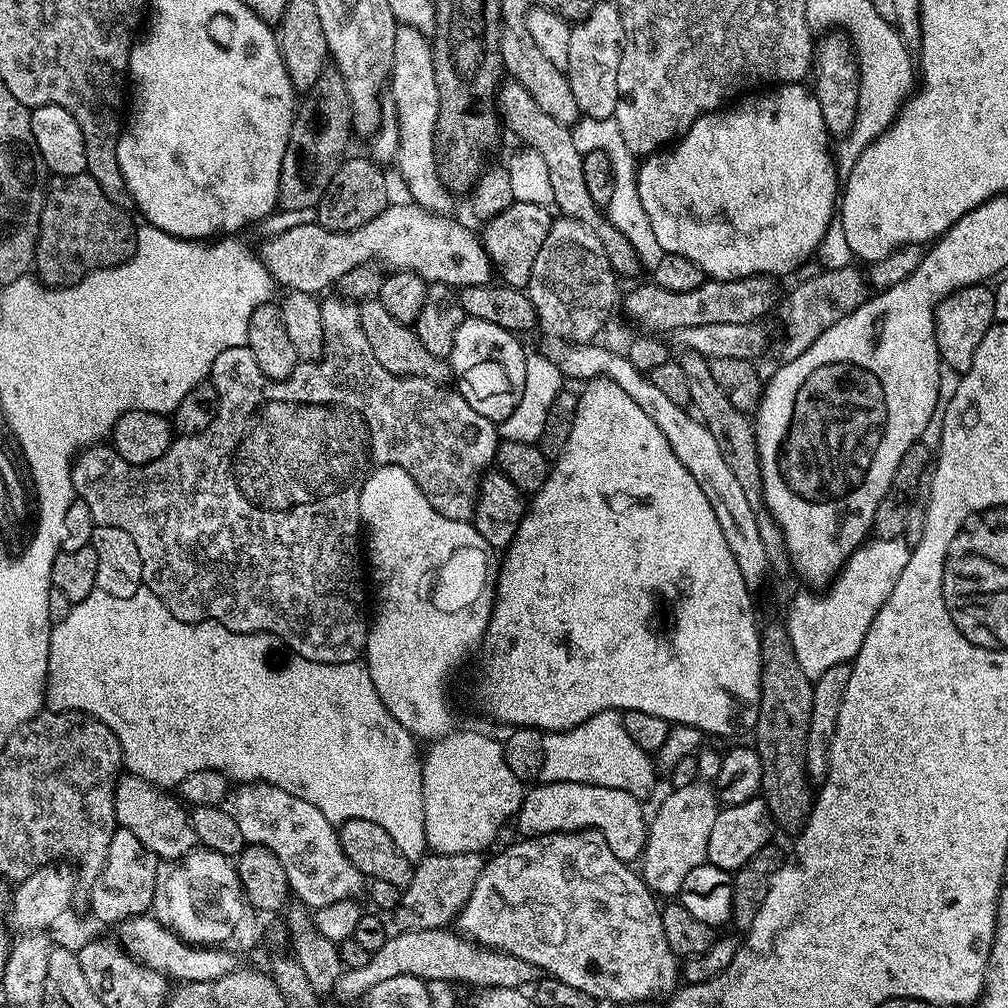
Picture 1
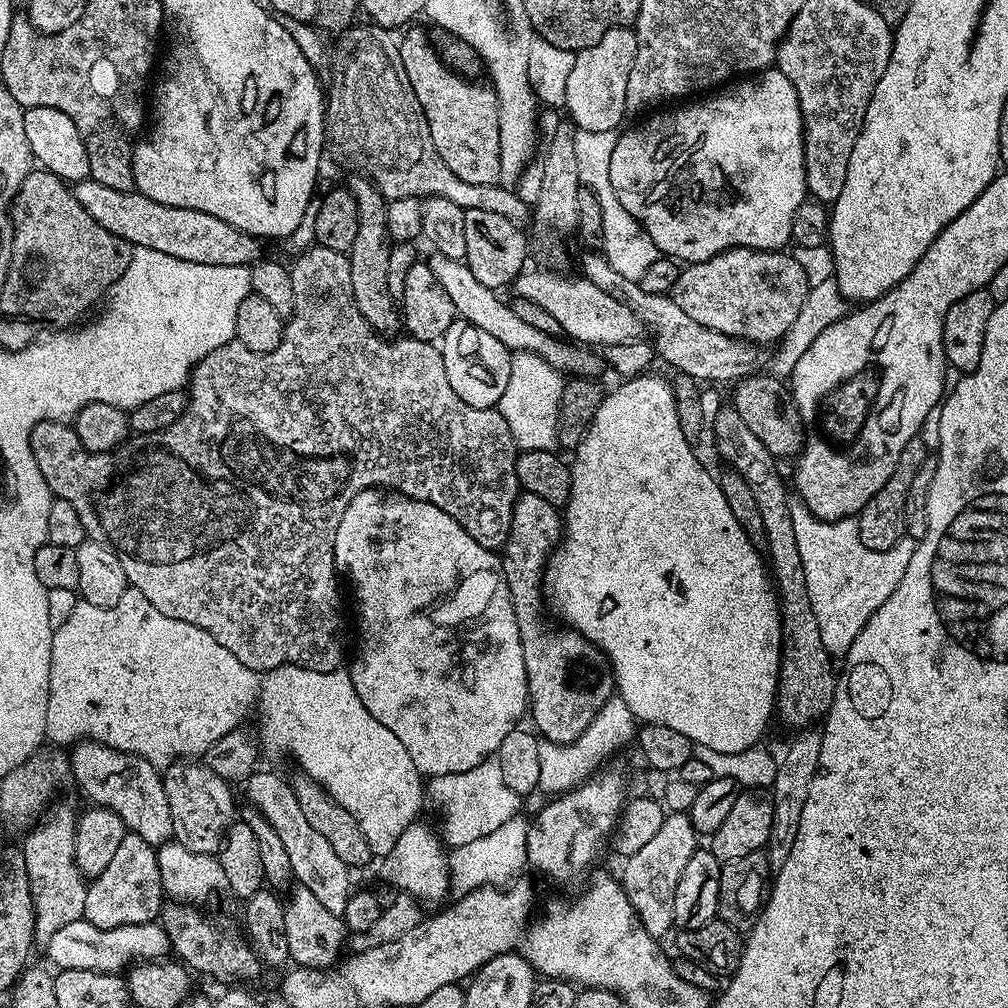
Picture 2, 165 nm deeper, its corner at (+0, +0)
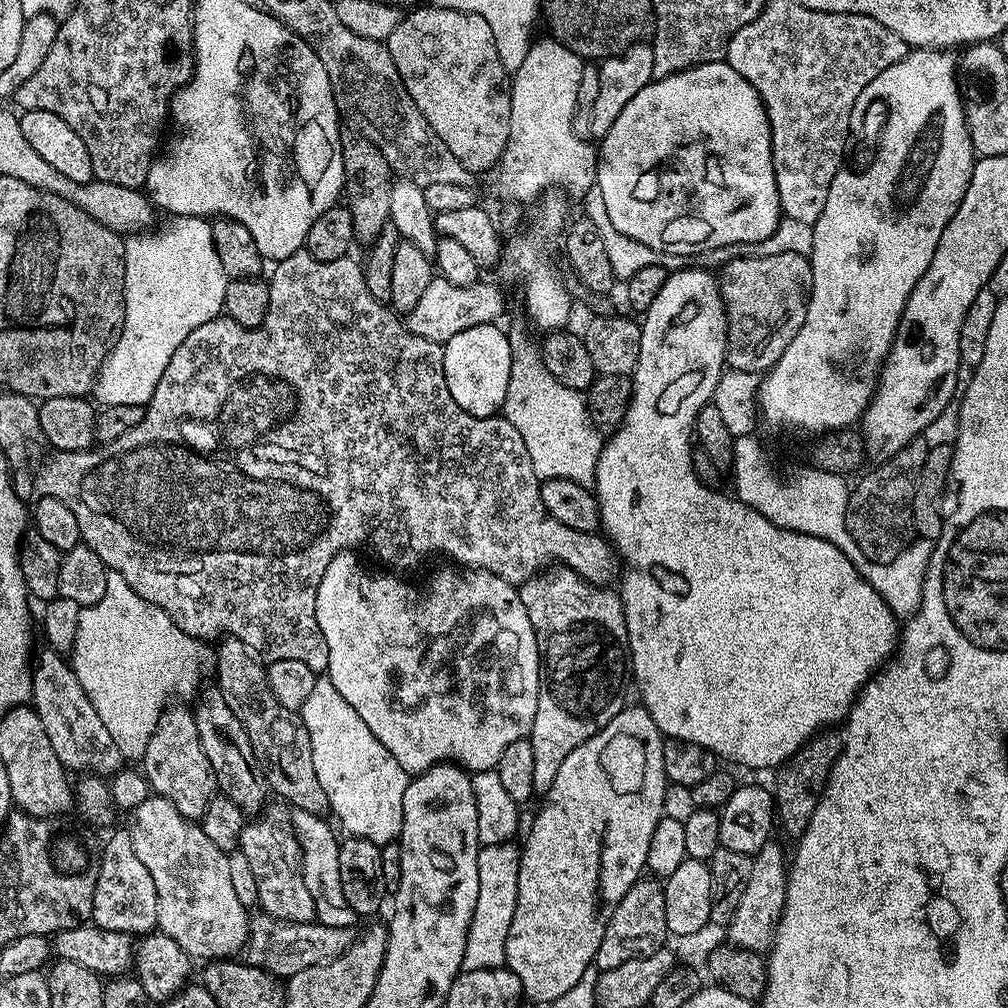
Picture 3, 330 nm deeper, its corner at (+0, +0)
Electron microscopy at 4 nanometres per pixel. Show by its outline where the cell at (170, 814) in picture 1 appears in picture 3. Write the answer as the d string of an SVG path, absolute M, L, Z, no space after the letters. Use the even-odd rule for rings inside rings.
M45 647L43 651L34 660L30 706L36 711L38 718L42 718L46 738L50 738L54 754L58 754L58 762L62 762L68 770L84 768L80 770L105 778L111 777L125 763L124 756L118 746L114 746L114 738L110 738L102 718L98 718L94 702L86 698L86 690L82 690L71 663L53 648Z

